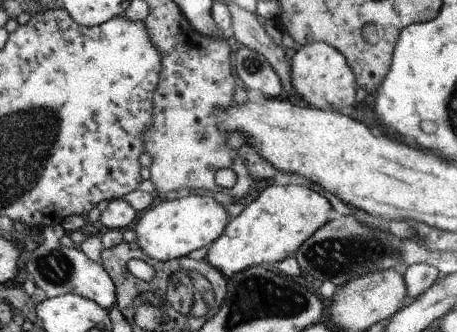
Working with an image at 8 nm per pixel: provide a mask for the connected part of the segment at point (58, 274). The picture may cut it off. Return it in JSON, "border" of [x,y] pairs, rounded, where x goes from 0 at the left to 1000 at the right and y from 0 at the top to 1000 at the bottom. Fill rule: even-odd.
{"border":[[[120,678],[92,693],[96,726],[68,741],[68,762],[57,801],[63,837],[107,898],[144,886],[171,886],[201,901],[228,937],[239,940],[254,913],[254,861],[249,849],[241,840],[232,810],[223,804],[221,789],[208,789],[204,780],[188,774],[179,753],[138,744],[133,717],[140,699],[140,678]]]}

